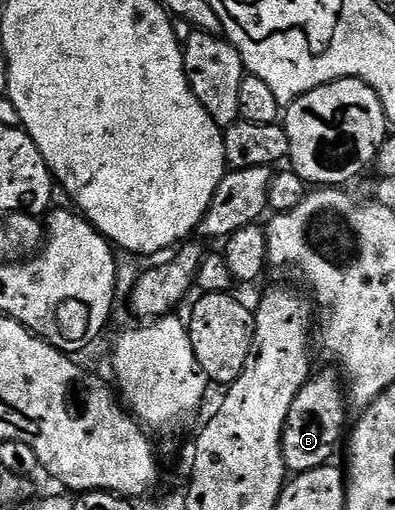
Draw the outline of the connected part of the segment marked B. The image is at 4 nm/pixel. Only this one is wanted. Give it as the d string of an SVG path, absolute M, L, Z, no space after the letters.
M334 368L331 369L324 373L316 372L301 387L297 399L293 399L293 407L289 407L289 415L283 428L283 458L288 474L313 471L328 464L334 458L331 456L335 453L335 444L344 440L345 430L348 428L349 401L345 396L345 385L340 374Z

